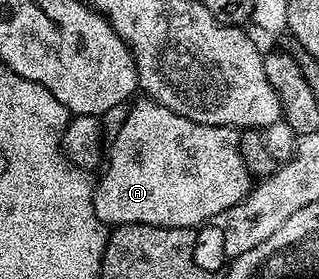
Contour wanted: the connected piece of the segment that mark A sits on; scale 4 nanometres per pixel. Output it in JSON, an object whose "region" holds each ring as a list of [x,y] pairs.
{"region":[[[150,99],[134,100],[128,110],[127,117],[123,121],[123,125],[118,129],[115,139],[111,145],[111,151],[107,153],[107,162],[105,175],[101,181],[98,180],[97,186],[94,188],[93,204],[95,205],[95,213],[99,217],[101,223],[106,226],[114,227],[123,224],[149,224],[156,227],[199,227],[199,224],[206,224],[217,214],[232,208],[235,204],[246,199],[253,187],[253,177],[246,168],[246,163],[241,155],[240,132],[229,126],[211,126],[203,125],[199,122],[193,122],[189,118],[181,117],[173,110],[167,109],[165,106],[159,105]]]}

